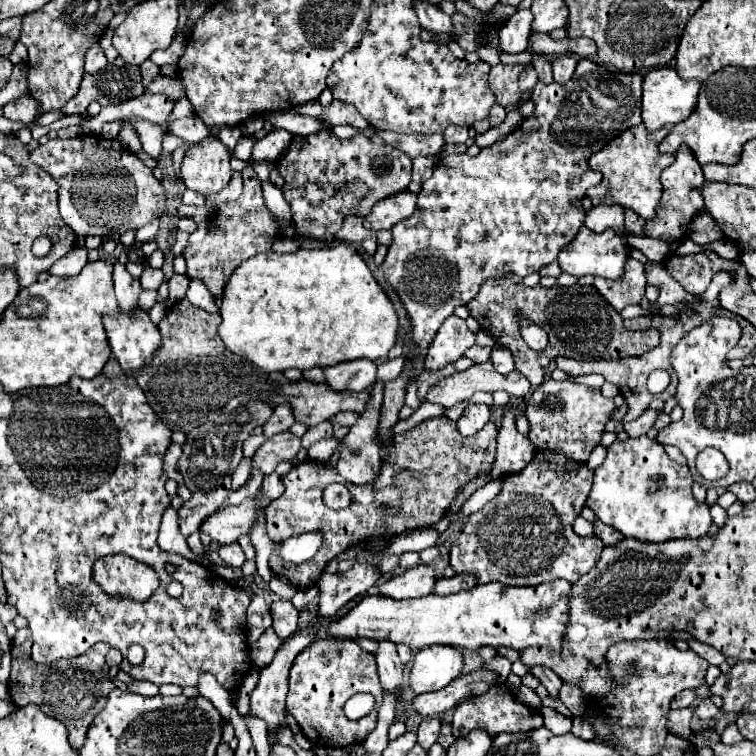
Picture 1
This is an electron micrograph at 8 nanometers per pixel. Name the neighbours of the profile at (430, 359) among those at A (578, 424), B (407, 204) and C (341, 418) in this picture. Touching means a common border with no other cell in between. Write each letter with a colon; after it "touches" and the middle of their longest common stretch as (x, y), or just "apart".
A: apart
B: apart
C: apart

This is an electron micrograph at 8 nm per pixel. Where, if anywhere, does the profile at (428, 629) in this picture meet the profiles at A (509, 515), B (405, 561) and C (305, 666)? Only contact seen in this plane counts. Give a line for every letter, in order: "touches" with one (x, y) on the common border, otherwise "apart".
A: touches (524, 585)
B: apart
C: touches (340, 638)

